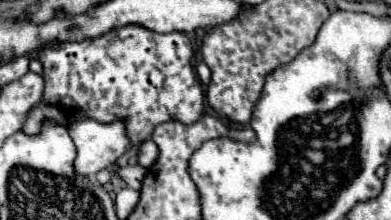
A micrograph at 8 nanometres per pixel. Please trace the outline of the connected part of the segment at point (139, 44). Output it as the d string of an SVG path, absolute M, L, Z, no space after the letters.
M123 26L101 38L45 46L37 56L45 70L45 92L43 102L23 124L25 134L37 134L43 118L65 126L81 118L127 120L127 136L135 146L147 140L161 122L175 118L193 124L203 116L203 88L191 66L193 48L183 32L157 34L143 26Z

